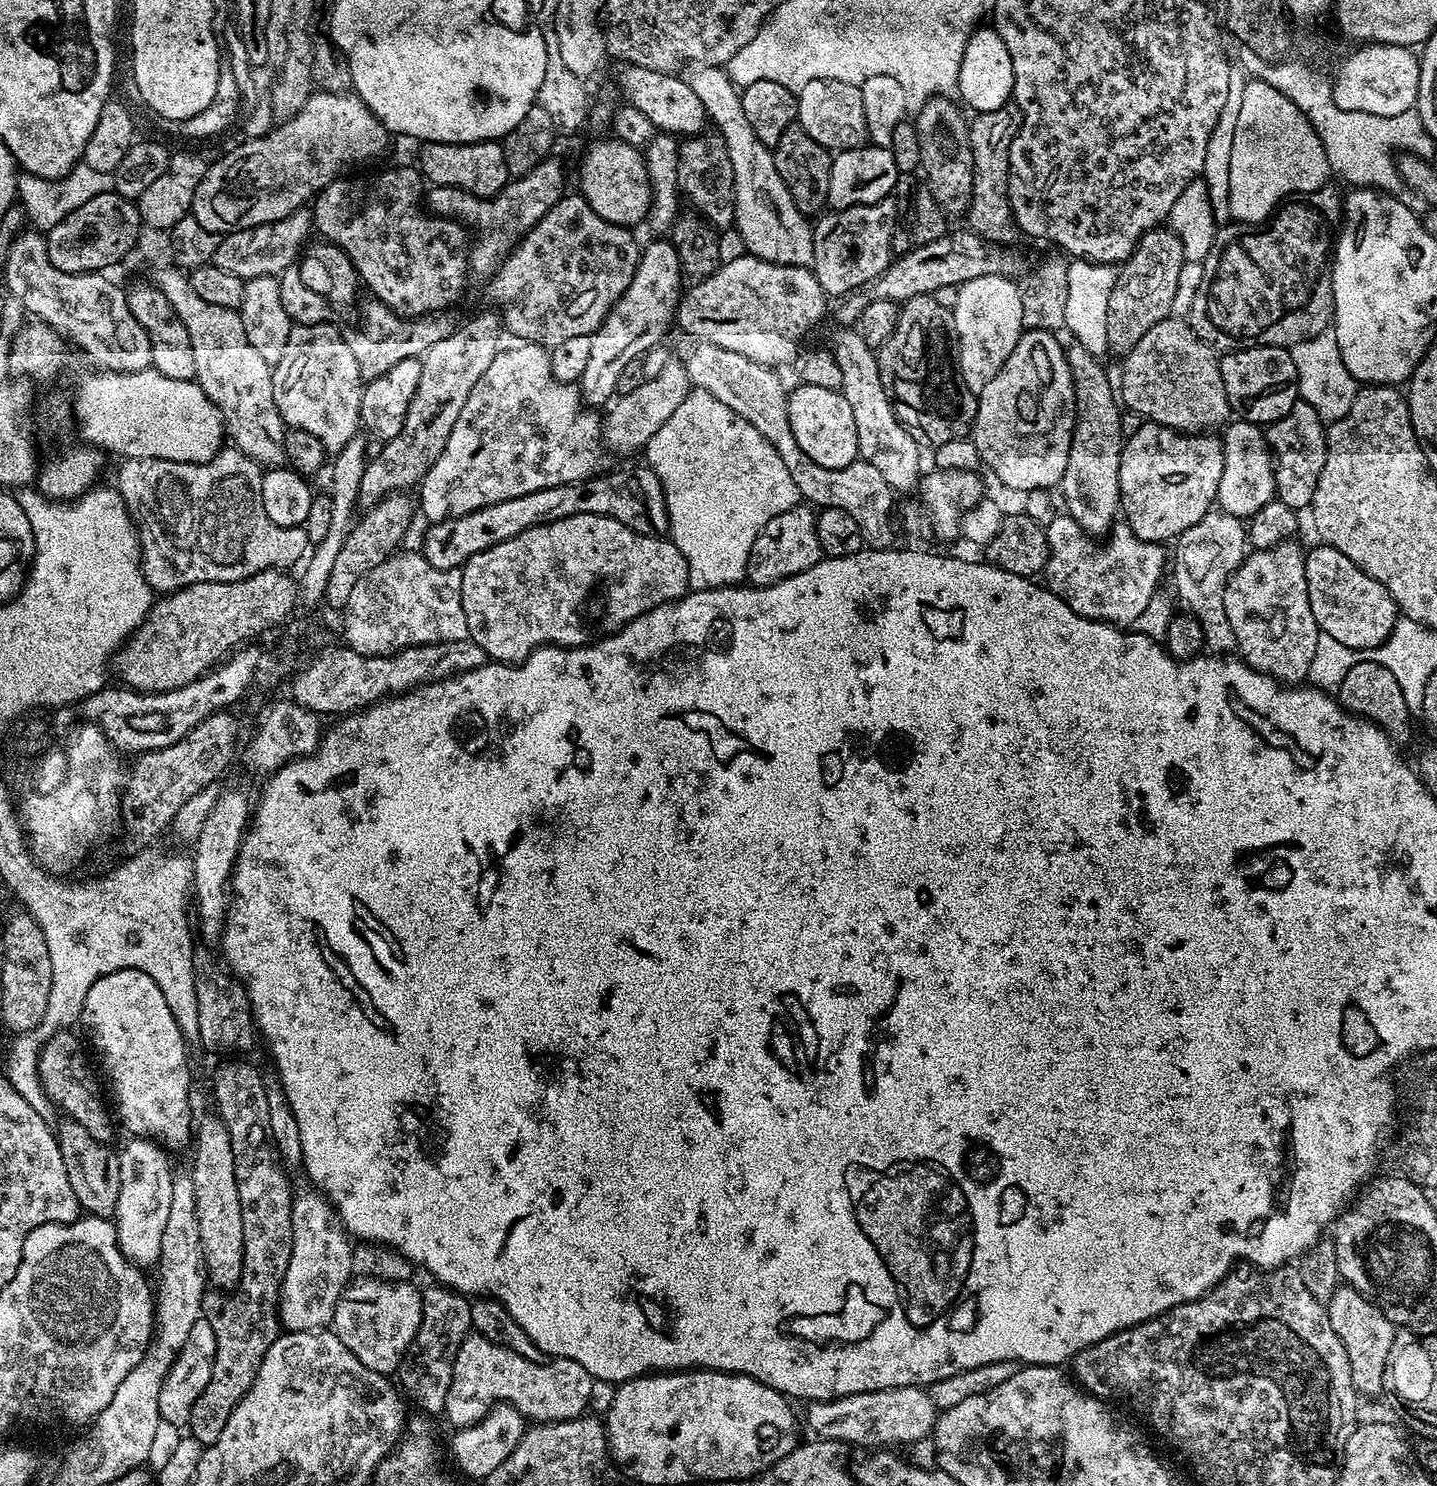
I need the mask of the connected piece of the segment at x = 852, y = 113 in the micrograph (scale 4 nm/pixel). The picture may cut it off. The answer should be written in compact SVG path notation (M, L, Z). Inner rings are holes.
M837 80L806 82L796 98L798 126L829 152L845 152L859 148L868 140L866 113L862 110L862 94L857 85Z

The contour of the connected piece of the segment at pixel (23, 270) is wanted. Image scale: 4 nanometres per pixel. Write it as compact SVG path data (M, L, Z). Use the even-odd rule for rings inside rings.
M21 234L10 245L9 254L2 265L8 294L22 302L29 315L36 315L33 317L50 325L71 343L73 341L90 354L91 360L98 364L96 366L99 369L107 372L136 373L151 367L153 350L150 340L129 308L127 291L112 282L105 273L72 273L58 270L49 260L47 239L43 235L35 235L32 237Z

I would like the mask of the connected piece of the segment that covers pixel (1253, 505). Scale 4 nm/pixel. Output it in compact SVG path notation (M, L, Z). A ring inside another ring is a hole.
M1245 420L1231 421L1220 441L1223 446L1222 476L1216 491L1217 507L1231 516L1251 519L1267 502L1275 499L1276 475L1274 458L1266 443L1263 429Z

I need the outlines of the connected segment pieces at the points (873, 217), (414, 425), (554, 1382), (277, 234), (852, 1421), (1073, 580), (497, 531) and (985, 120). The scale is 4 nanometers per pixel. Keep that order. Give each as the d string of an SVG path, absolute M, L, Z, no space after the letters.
M895 197L882 199L878 204L863 204L843 209L834 226L817 241L812 271L825 295L843 298L871 285L892 261L892 235L897 222L898 205Z
M484 312L464 325L460 324L448 338L435 343L423 354L420 360L422 378L410 400L410 410L406 410L402 430L394 434L394 438L383 441L381 448L384 449L367 461L362 474L359 503L365 509L373 508L397 490L415 489L438 462L442 450L446 450L450 430L454 430L454 422L458 422L458 414L462 414L462 406L466 406L474 382L490 370L490 362L494 362L496 353L501 351L502 320L492 312Z
M469 1334L454 1358L450 1394L446 1394L443 1415L457 1429L477 1424L496 1405L516 1408L532 1422L573 1420L589 1411L591 1384L594 1377L576 1360L552 1358L544 1364L527 1360L514 1350L490 1342L490 1338Z
M307 207L291 212L286 218L266 222L262 226L240 228L227 233L221 239L218 250L214 250L211 265L234 275L242 281L258 278L262 275L279 277L287 267L295 265L301 255L304 239L308 231L313 231L312 213Z
M920 1386L874 1390L833 1400L814 1400L807 1408L808 1428L813 1437L837 1440L849 1446L861 1444L864 1448L872 1448L868 1450L890 1446L886 1444L916 1444L919 1440L927 1441L938 1415L934 1402Z
M1056 514L1046 529L1046 537L1048 561L1044 563L1042 571L1043 583L1055 596L1062 598L1062 602L1066 602L1066 606L1070 606L1074 614L1085 616L1088 620L1100 620L1104 624L1130 626L1134 618L1142 614L1142 610L1149 605L1152 596L1157 595L1160 563L1163 560L1165 563L1166 560L1165 545L1146 542L1138 538L1126 522L1117 523L1103 542L1096 543L1079 528L1079 524L1074 522L1072 517L1067 514Z
M624 468L621 472L604 475L597 474L573 484L550 486L546 490L534 490L534 494L522 494L518 498L482 506L470 514L429 523L422 555L426 562L430 562L430 566L438 566L438 570L461 569L474 554L498 542L506 542L506 538L514 538L522 534L522 530L549 524L558 518L570 518L574 514L609 516L643 536L664 536L667 533L668 511L664 487L651 468Z
M1011 109L977 113L969 123L968 146L970 187L966 211L967 231L987 240L989 244L1012 246L1017 242L1018 229L1012 216L1008 197L1009 150L1019 128L1017 115Z

